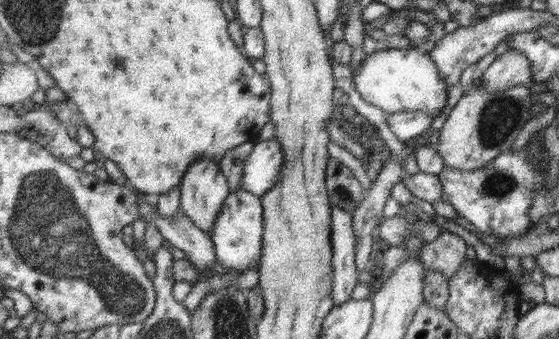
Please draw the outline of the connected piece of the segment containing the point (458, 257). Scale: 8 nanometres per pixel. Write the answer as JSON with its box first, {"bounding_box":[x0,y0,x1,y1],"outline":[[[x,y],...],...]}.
{"bounding_box":[417,230,465,279],"outline":[[[446,230],[434,241],[422,244],[417,257],[424,271],[437,271],[448,279],[465,260],[465,247],[462,238]]]}

